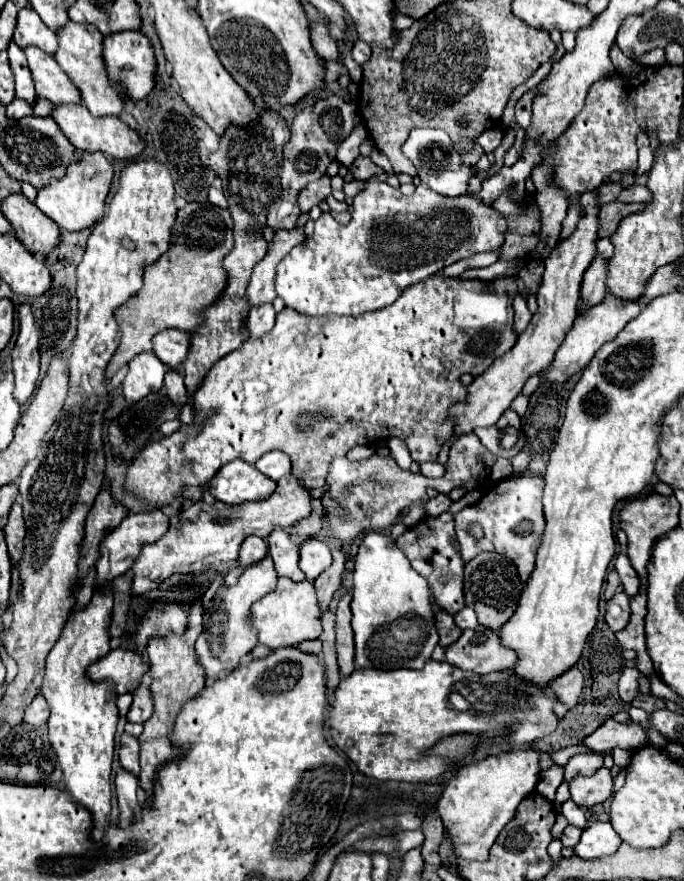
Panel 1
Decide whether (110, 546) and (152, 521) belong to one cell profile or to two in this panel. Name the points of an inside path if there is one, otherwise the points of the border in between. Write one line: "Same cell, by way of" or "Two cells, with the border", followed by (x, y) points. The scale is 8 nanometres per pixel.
Same cell, by way of (123, 530), (132, 521)

